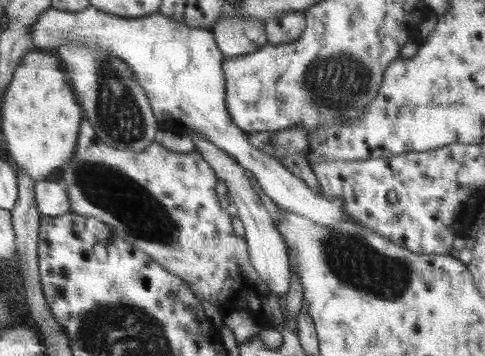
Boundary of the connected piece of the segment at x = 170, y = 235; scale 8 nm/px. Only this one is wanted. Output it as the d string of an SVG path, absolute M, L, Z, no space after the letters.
M83 120L77 150L59 180L67 189L71 211L109 224L117 237L137 246L154 257L163 268L182 277L201 300L210 301L225 313L247 311L263 327L274 327L287 333L287 314L279 308L278 296L254 268L246 240L233 234L231 216L219 208L215 196L217 176L202 153L195 150L190 153L171 152L157 142L138 153L113 148L98 137L97 130L87 120Z

